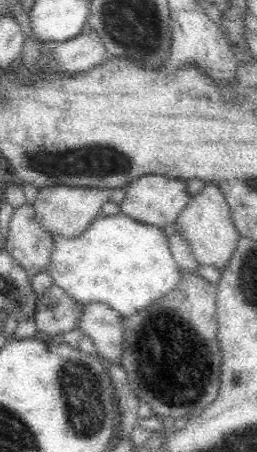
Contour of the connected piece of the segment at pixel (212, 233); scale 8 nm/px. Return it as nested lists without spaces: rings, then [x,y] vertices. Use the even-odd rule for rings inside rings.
[[[206,184],[198,194],[191,195],[187,207],[184,207],[175,222],[175,233],[180,232],[184,235],[198,265],[210,265],[220,274],[223,273],[239,243],[240,233],[232,222],[228,203],[219,187],[215,184]]]

